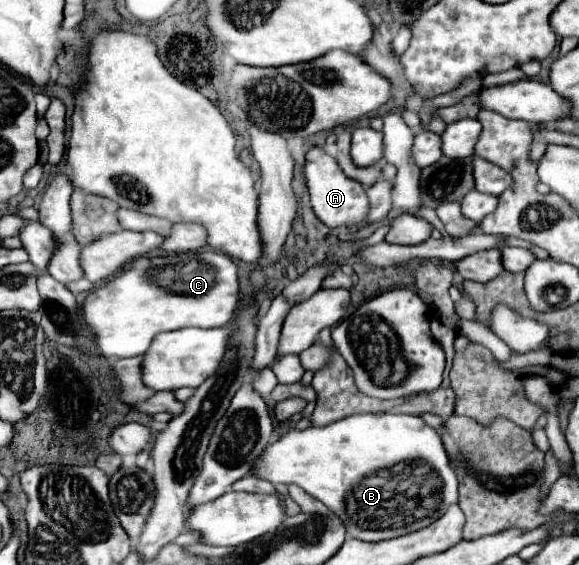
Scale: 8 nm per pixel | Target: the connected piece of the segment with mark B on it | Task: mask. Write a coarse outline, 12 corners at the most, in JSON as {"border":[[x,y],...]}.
{"border":[[420,416],[292,428],[254,474],[304,488],[350,538],[396,538],[458,502]]}

